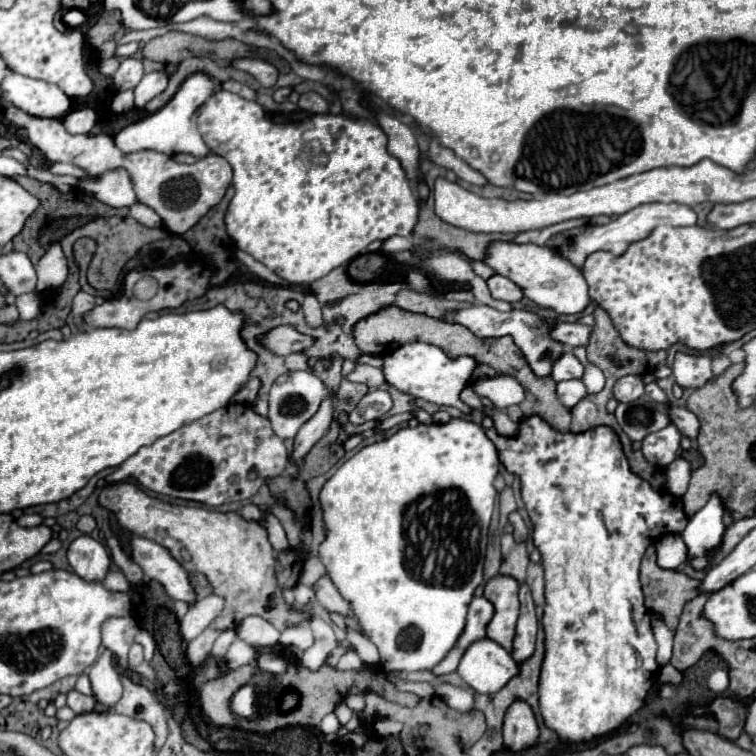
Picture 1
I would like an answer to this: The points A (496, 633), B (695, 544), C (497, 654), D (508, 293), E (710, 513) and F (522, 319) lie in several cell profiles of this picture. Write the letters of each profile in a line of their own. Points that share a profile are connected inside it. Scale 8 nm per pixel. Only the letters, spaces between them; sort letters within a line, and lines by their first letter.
A
B E
C
D
F

